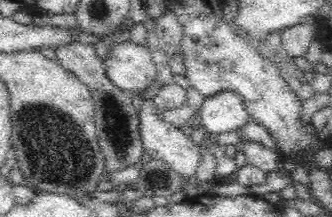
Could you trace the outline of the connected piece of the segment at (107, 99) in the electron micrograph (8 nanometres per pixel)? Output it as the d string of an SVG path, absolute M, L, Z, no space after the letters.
M73 40L56 44L54 50L57 56L56 62L85 85L92 95L95 106L96 135L106 159L105 169L113 173L127 166L138 166L143 156L143 149L141 149L141 139L138 135L138 110L132 105L131 95L120 90L108 78L105 61L97 54L94 45Z

